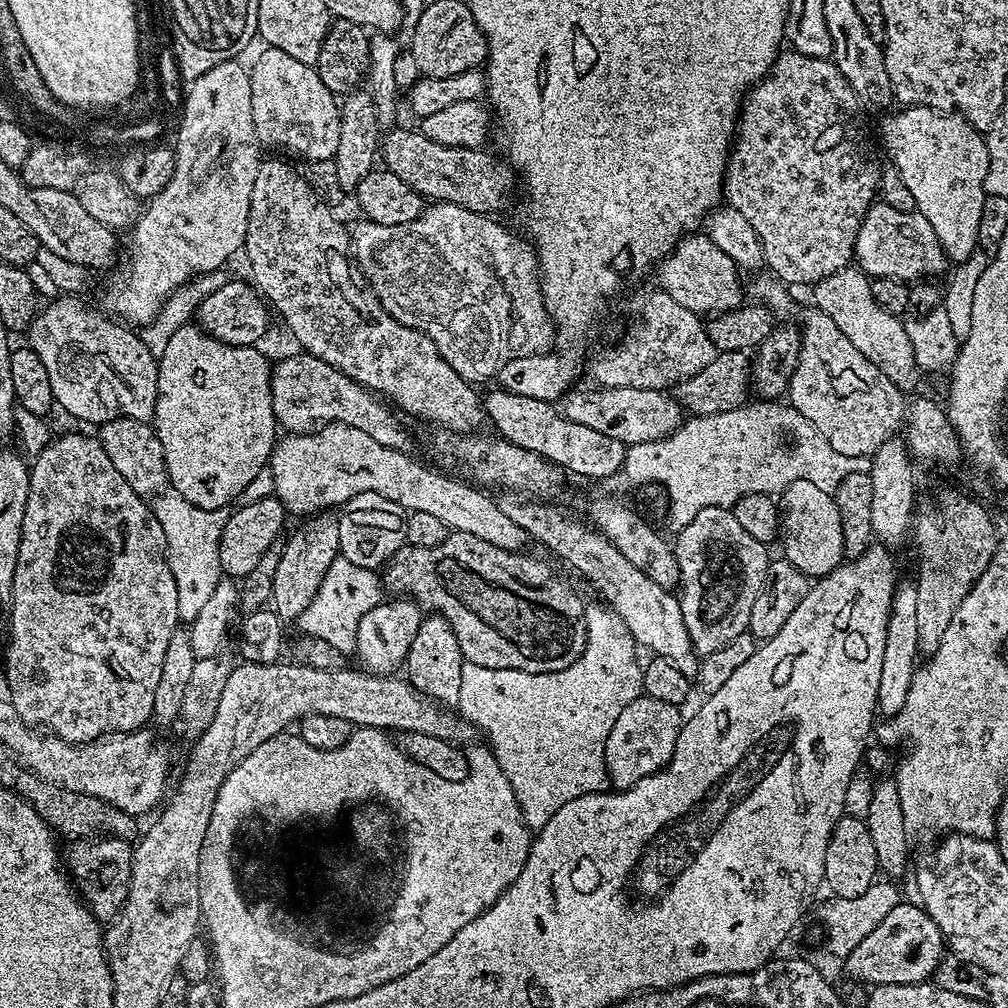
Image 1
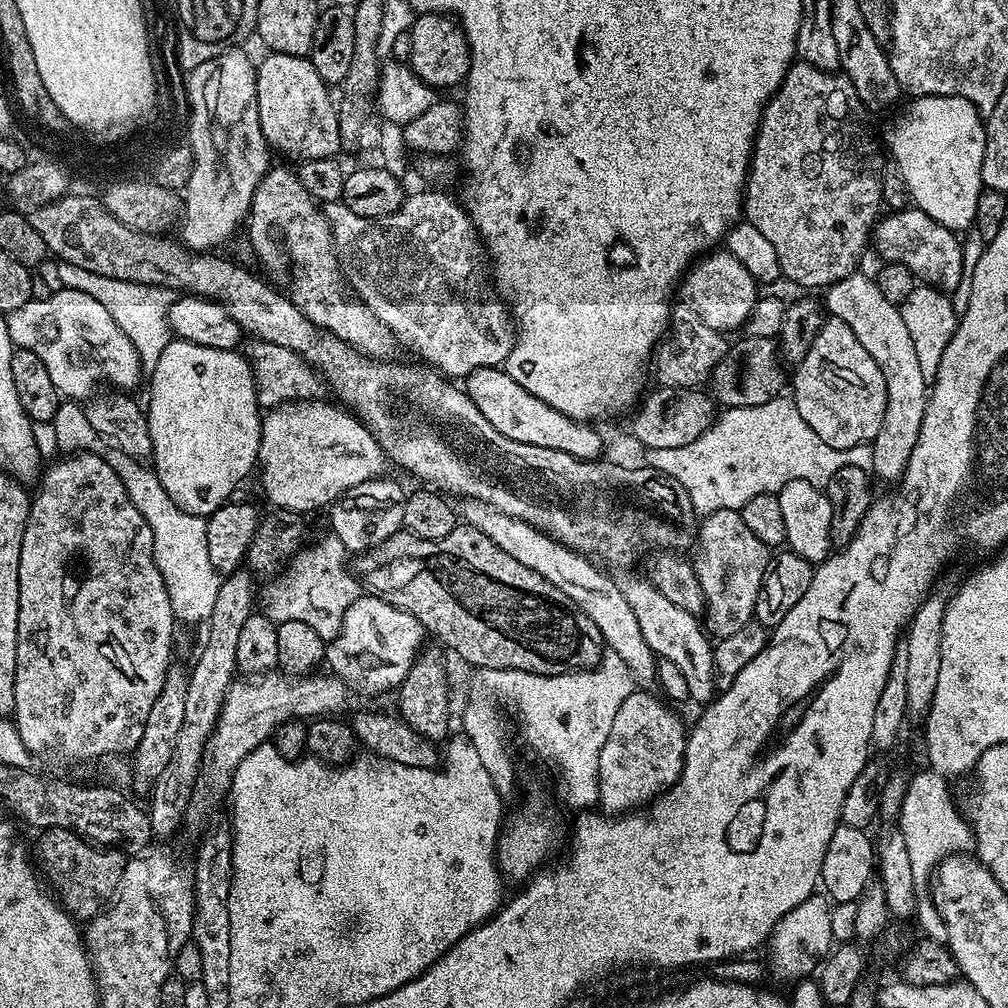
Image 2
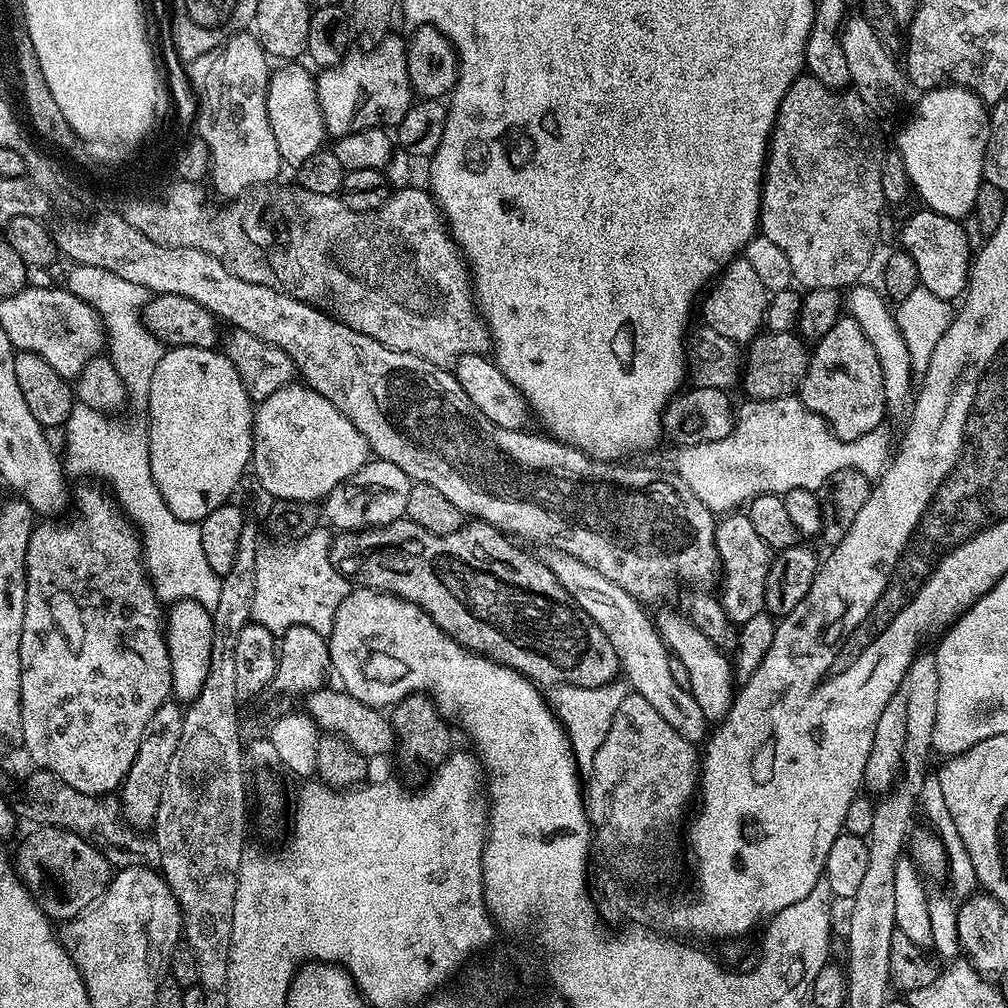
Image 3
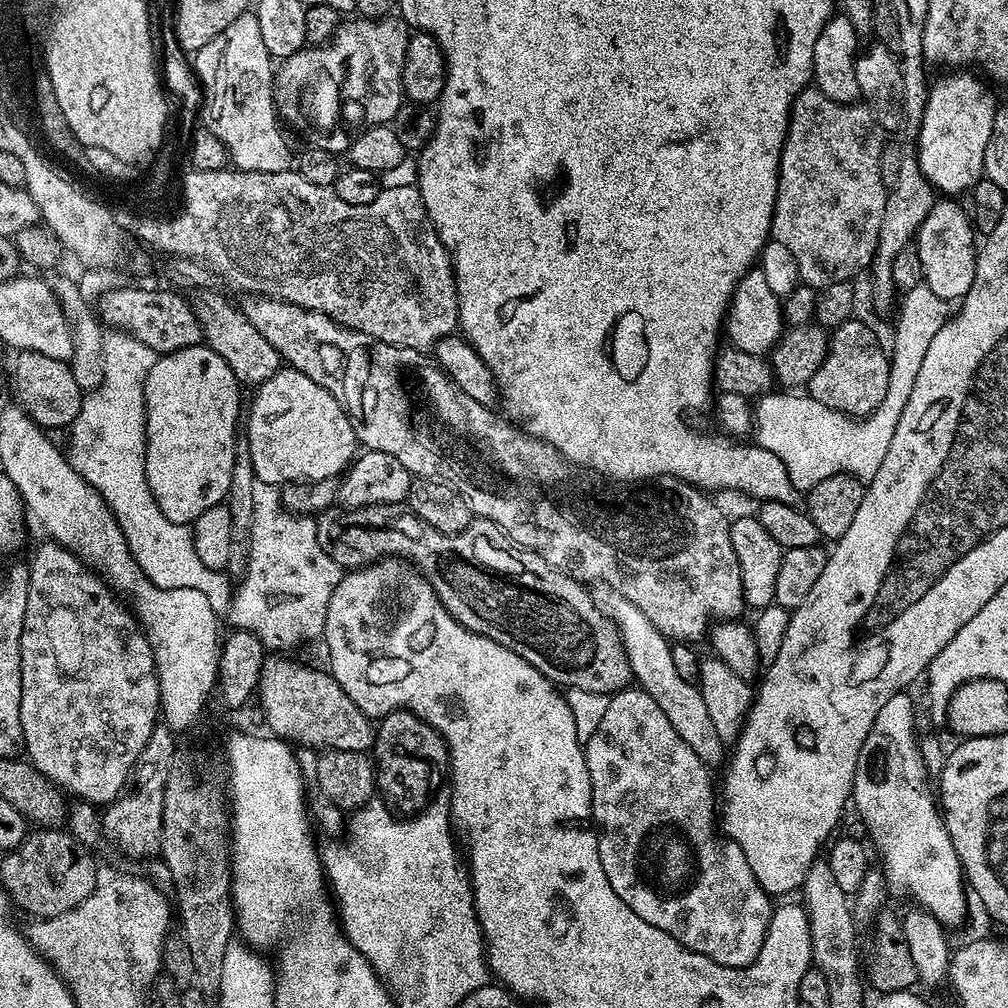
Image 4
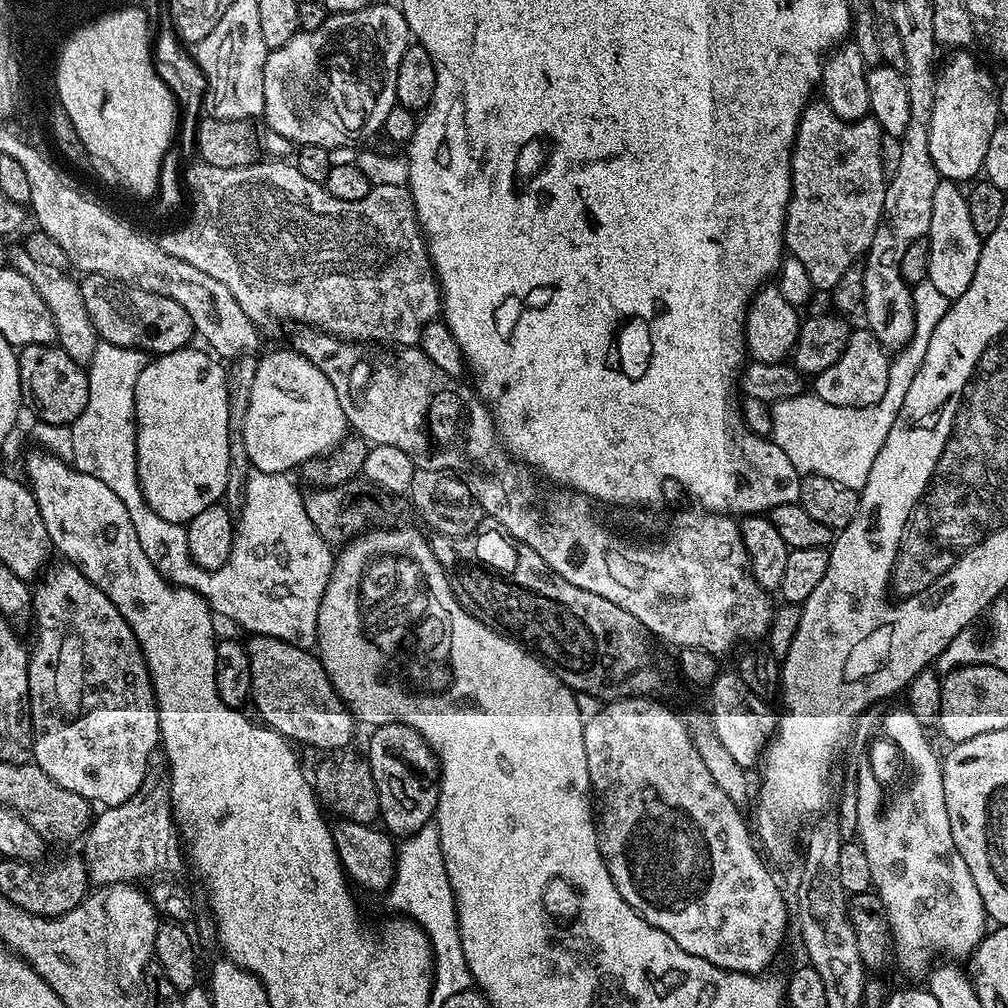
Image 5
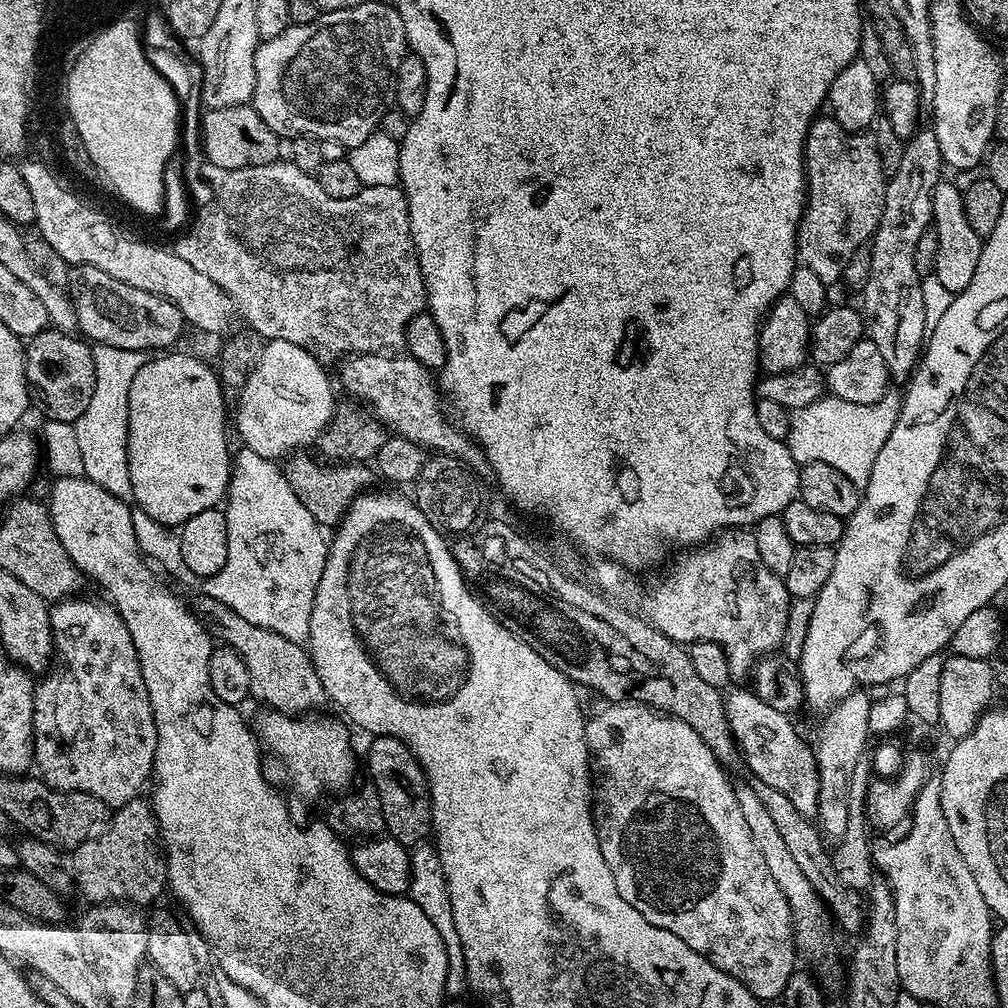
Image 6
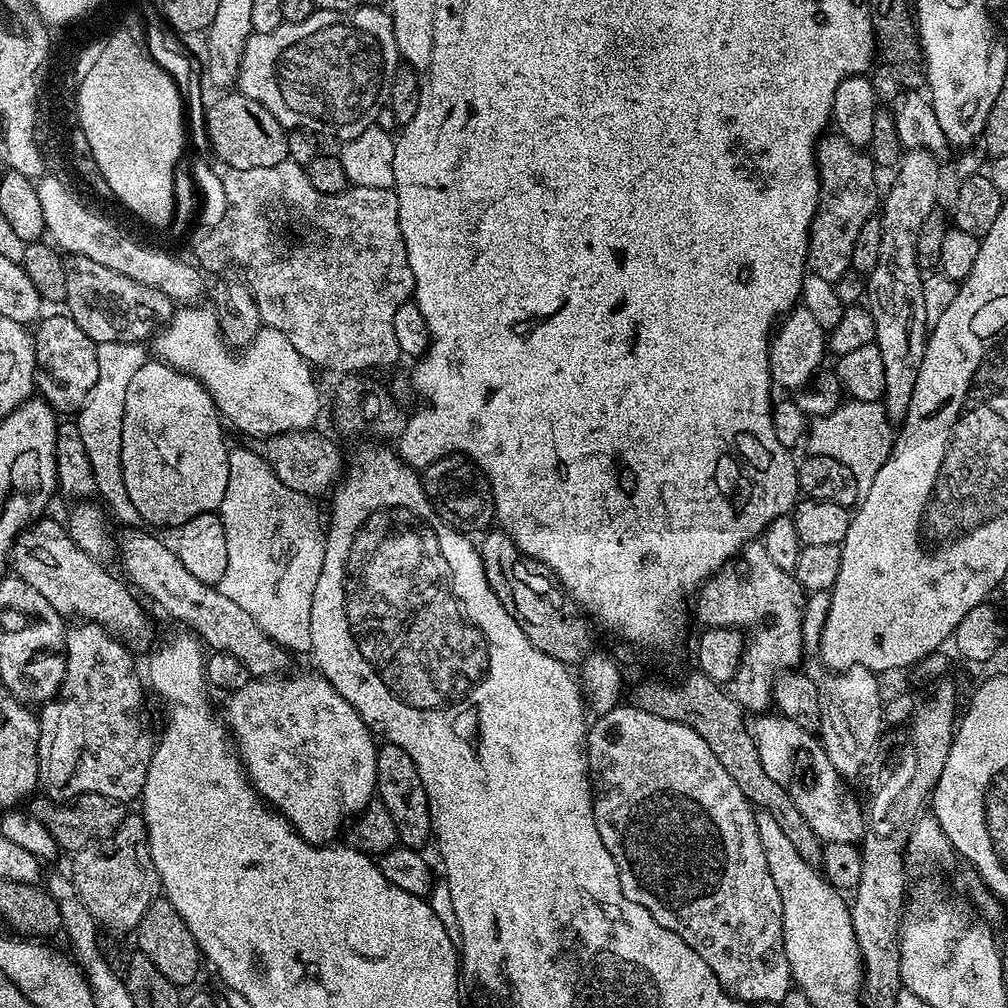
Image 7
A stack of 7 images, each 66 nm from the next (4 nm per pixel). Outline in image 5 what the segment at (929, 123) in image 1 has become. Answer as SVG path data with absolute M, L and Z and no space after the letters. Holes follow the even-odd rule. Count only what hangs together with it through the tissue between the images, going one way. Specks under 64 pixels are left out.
M960 50L949 56L948 65L939 69L936 78L934 114L930 114L930 158L941 178L972 182L984 171L990 134L1001 123L998 84L971 51Z

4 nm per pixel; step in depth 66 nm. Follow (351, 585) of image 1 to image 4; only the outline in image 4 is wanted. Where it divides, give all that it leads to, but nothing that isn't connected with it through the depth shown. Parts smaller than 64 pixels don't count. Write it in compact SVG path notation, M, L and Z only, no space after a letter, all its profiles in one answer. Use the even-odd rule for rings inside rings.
M258 482L254 486L254 526L252 527L252 541L248 551L248 565L243 576L239 577L240 589L232 596L232 613L228 616L232 626L254 633L263 642L265 649L268 650L288 650L284 648L294 648L298 644L306 643L307 640L319 641L323 637L324 627L326 626L326 610L330 606L330 598L334 594L342 575L342 570L334 562L334 558L330 558L330 554L326 554L326 550L322 550L322 546L318 542L315 519L306 514L289 512L281 503L281 493L281 489L274 484L261 484Z

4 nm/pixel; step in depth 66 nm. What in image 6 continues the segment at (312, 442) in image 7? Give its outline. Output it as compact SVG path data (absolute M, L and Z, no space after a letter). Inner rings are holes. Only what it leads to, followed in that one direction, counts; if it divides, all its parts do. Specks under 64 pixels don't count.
M297 450L287 457L283 465L284 477L290 482L294 494L298 494L298 502L314 514L314 518L321 526L339 525L344 518L344 513L348 511L356 497L369 487L368 484L374 477L374 472L367 463L364 462L336 462L319 464L309 453L304 450Z

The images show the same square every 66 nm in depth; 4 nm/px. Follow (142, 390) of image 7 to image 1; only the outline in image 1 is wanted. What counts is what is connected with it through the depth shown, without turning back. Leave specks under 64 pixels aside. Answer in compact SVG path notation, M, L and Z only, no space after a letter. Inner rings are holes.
M185 326L176 331L174 338L170 338L170 342L166 342L166 350L158 357L156 366L158 370L158 394L156 395L156 409L152 415L152 420L158 442L162 442L164 447L168 484L175 495L186 498L186 502L190 502L194 506L202 506L202 510L214 512L227 509L227 504L234 498L236 500L246 490L250 482L254 481L254 476L263 468L269 467L272 448L278 439L278 425L272 409L272 364L259 352L260 350L256 346L243 348L242 346L223 344L214 339L213 336L205 334L198 326Z

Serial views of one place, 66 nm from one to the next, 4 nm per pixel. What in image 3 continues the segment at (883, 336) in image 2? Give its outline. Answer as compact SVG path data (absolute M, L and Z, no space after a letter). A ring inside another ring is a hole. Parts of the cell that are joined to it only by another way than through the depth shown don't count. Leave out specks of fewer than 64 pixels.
M864 282L847 289L846 312L856 319L858 326L862 326L862 334L866 334L870 346L874 346L874 354L878 354L878 362L882 366L884 403L887 411L891 415L893 412L894 415L903 417L914 403L914 373L910 362L910 350L906 350L906 338L902 338L902 330L898 330L898 322L889 301L877 289L876 292L872 288L867 288Z

